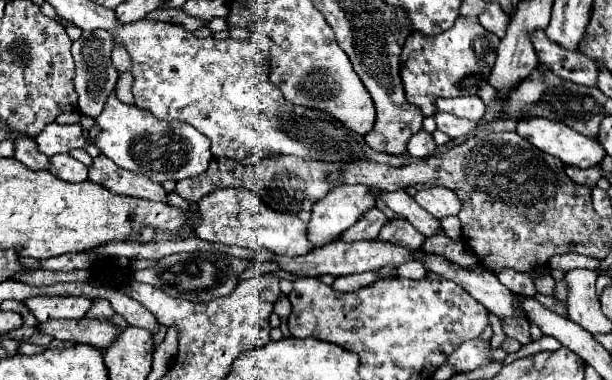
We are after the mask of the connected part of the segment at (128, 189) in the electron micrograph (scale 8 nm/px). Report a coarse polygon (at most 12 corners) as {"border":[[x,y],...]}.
{"border":[[104,154],[88,170],[90,182],[114,194],[166,202],[148,178],[112,166]]}

